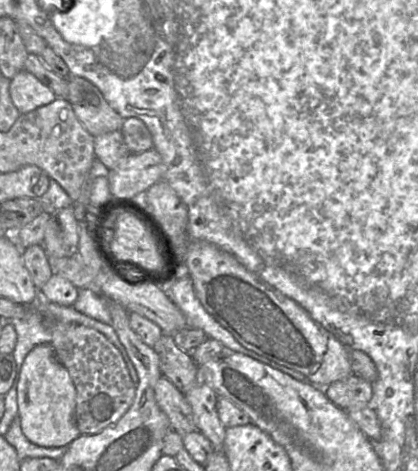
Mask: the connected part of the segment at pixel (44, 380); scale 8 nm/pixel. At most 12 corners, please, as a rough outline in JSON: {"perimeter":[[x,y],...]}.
{"perimeter":[[50,343],[17,384],[24,435],[41,447],[81,434],[76,388]]}

